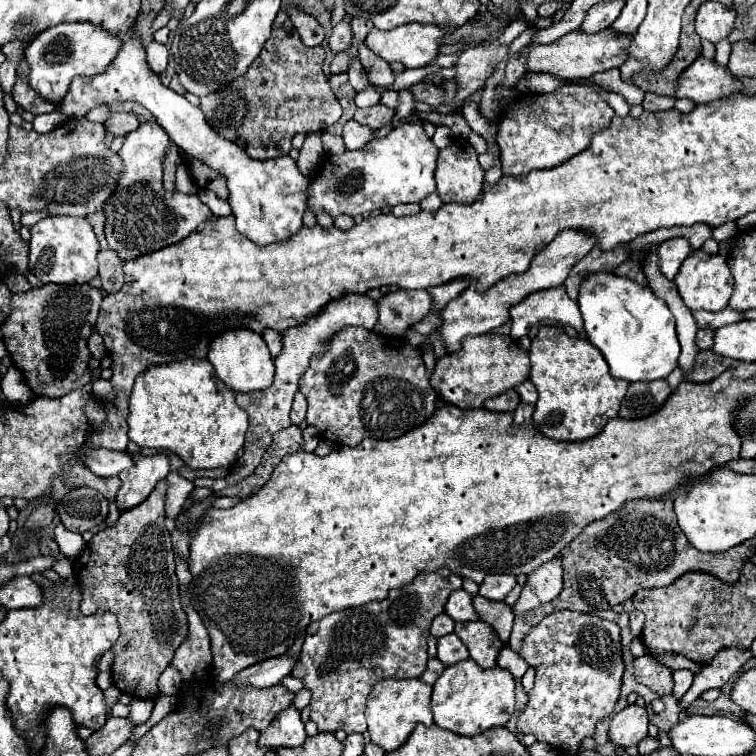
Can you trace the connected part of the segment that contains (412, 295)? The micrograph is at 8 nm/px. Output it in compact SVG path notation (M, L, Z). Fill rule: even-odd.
M397 290L385 294L379 302L379 322L375 330L387 336L403 336L407 328L423 320L431 308L427 290Z

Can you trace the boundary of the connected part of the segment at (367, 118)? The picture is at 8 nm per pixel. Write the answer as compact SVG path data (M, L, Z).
M375 104L375 106L369 106L369 108L357 108L355 110L355 120L365 124L365 126L371 126L375 130L383 128L385 124L391 122L395 110L383 106L383 104Z

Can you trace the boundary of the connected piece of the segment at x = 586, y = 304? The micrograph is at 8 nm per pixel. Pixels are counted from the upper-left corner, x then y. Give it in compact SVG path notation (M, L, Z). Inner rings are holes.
M587 274L579 288L577 304L585 322L587 340L597 346L611 368L611 376L627 382L667 378L679 358L675 318L667 304L647 286L617 274Z

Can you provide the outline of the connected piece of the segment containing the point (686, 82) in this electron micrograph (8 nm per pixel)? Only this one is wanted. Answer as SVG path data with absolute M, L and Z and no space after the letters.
M699 56L687 70L683 70L675 98L689 98L695 104L707 104L741 88L743 84L727 70L727 66L717 66L713 60Z

